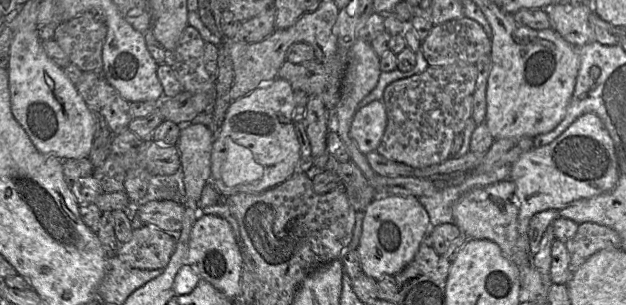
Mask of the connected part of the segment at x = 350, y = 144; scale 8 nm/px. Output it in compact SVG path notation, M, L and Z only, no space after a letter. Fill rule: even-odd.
M357 39L347 53L347 64L341 83L340 98L336 105L336 117L338 119L337 134L347 147L350 161L361 170L362 174L373 188L377 186L377 174L370 167L366 155L360 152L355 141L350 137L350 128L358 104L375 89L380 74L380 58L376 55L369 43Z

